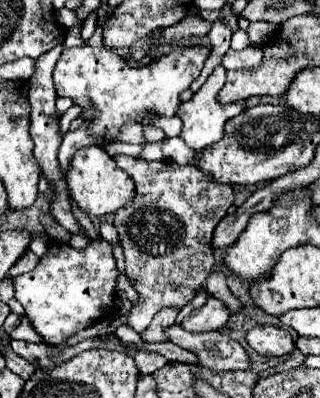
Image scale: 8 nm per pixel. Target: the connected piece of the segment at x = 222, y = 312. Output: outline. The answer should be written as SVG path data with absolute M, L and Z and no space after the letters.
M209 297L207 303L193 311L183 323L181 327L187 329L187 331L193 331L193 333L199 333L199 331L215 331L215 329L221 329L225 323L229 321L229 311L227 311L227 303L217 299L217 297Z

